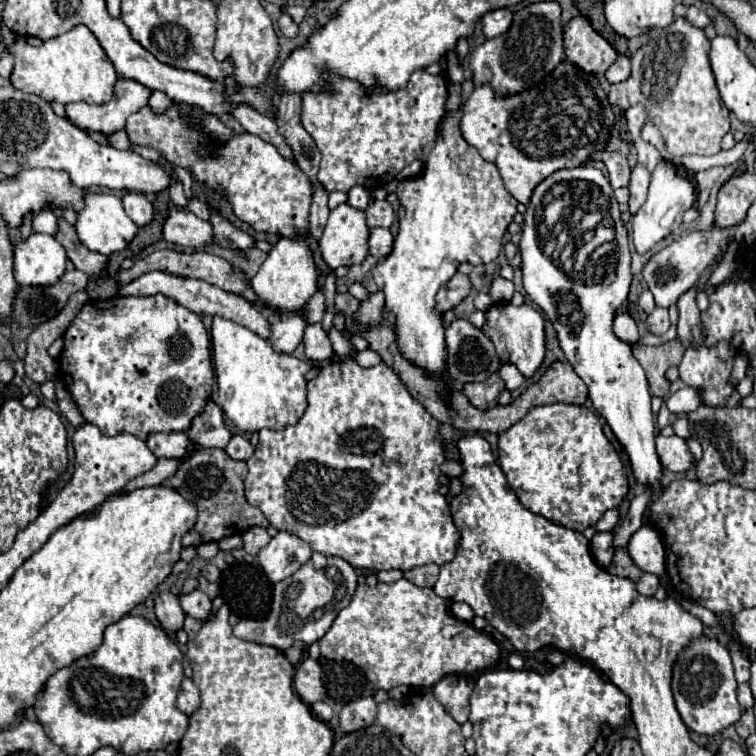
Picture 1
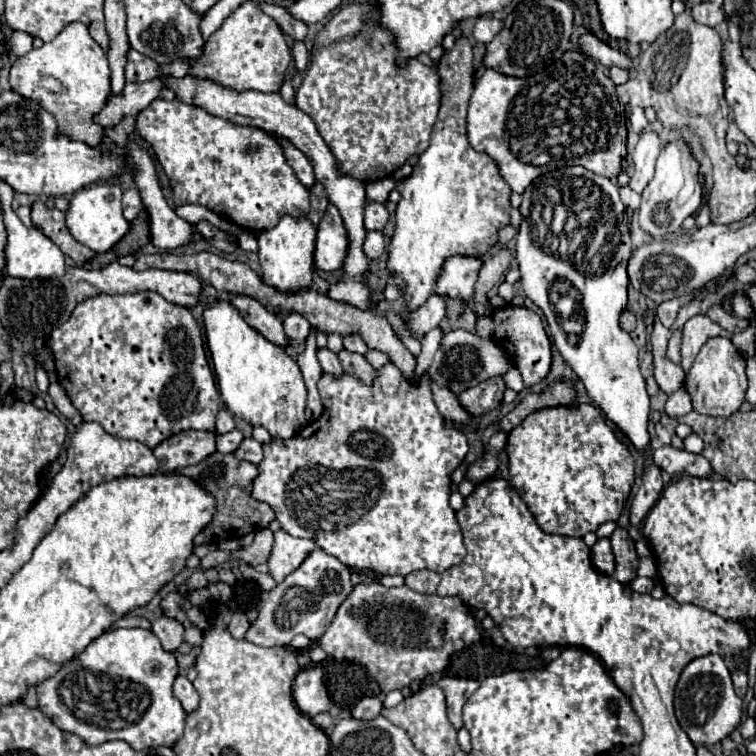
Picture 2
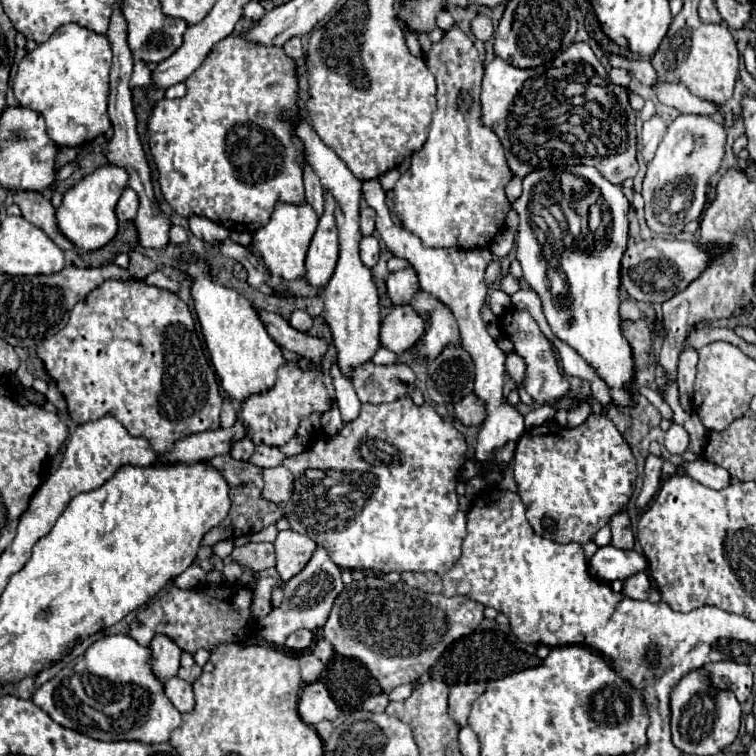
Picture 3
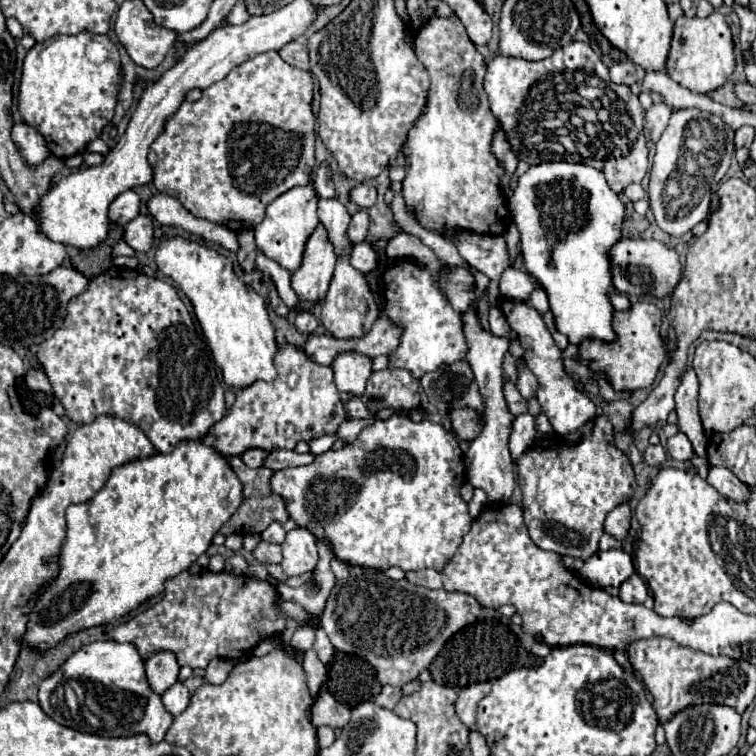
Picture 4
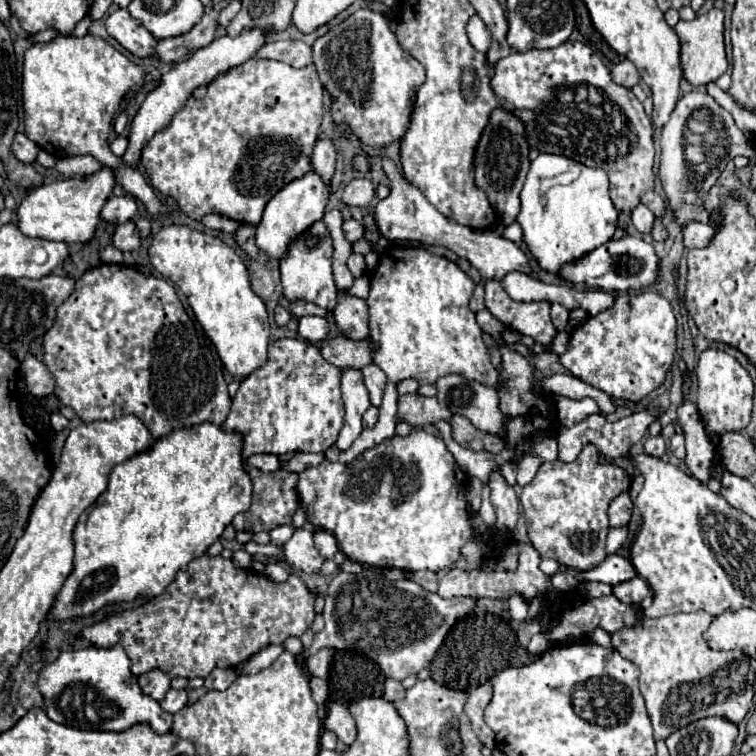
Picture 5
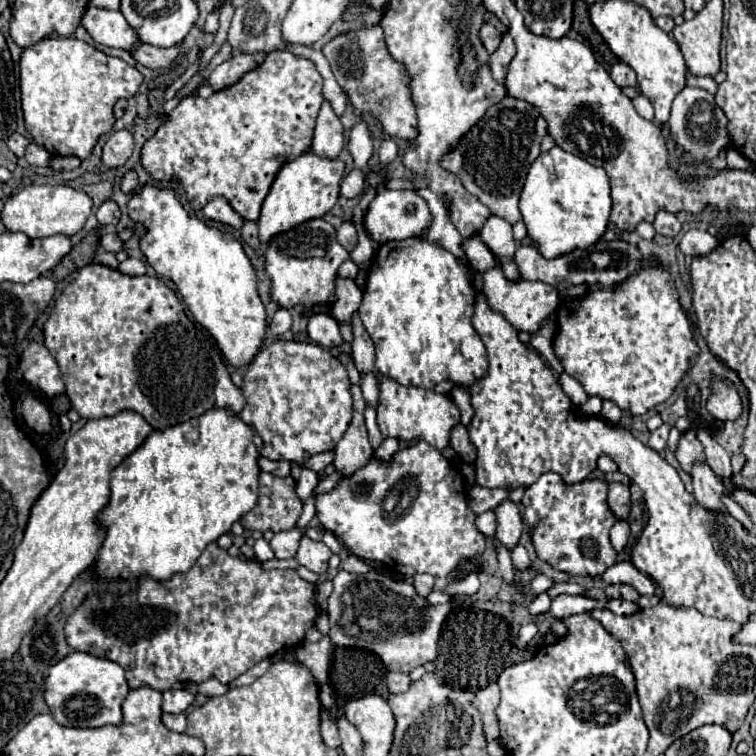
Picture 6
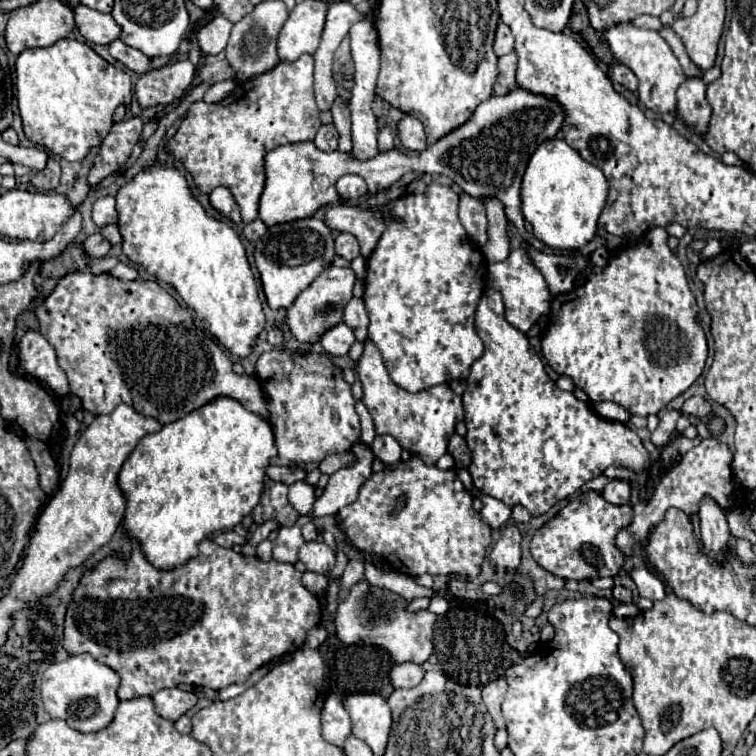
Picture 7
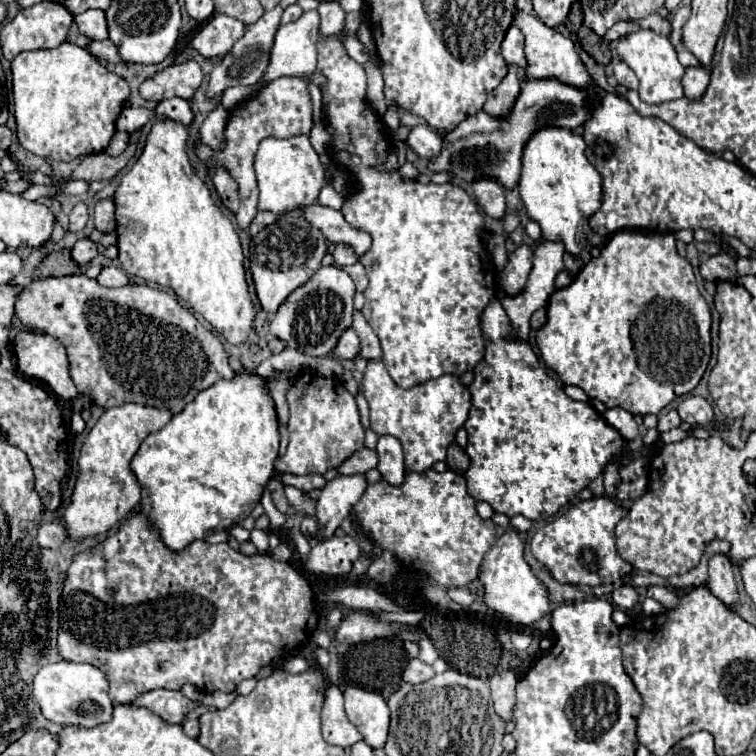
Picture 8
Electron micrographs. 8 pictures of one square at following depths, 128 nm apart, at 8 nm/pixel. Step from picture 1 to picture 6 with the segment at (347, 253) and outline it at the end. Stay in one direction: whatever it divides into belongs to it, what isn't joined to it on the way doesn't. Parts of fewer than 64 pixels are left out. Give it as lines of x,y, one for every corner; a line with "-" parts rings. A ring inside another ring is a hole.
328,102
322,104
322,110
318,114
318,124
314,130
314,140
312,140
312,152
322,156
322,158
338,158
340,150
344,144
342,136
342,122
334,114
-
324,218
310,220
290,232
278,234
270,240
266,250
266,272
272,282
272,300
282,308
292,308
296,304
334,304
334,276
338,266
348,260
350,254
338,244
336,230

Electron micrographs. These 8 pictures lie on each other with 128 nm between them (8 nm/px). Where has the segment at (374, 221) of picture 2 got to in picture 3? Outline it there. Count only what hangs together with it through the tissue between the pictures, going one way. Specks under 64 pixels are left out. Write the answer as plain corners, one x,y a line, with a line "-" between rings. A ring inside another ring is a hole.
370,206
360,210
360,228
362,228
364,236
374,234
374,220
376,220
376,212

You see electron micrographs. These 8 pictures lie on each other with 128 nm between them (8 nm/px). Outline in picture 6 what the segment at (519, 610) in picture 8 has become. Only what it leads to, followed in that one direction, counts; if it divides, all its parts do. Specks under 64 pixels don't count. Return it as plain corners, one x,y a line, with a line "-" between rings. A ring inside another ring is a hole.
506,498
494,508
494,514
496,514
496,526
498,526
496,536
510,550
514,544
518,544
522,534
520,506
510,498

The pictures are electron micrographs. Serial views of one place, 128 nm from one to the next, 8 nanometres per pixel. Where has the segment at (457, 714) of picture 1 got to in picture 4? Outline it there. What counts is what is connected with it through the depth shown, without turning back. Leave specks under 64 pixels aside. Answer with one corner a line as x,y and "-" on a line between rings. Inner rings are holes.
480,682
480,684
472,684
466,686
458,692
458,700
456,700
456,714
458,718
470,728
476,728
476,708
478,708
478,700
482,700
482,696
486,696
490,692
490,682

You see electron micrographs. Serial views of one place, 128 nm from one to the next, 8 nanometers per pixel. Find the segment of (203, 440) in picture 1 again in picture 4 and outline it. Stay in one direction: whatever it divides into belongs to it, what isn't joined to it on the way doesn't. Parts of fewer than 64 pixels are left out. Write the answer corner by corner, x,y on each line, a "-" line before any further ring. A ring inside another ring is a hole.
250,448
250,450
246,450
240,458
242,458
242,462
244,462
248,468
260,468
260,466
262,466
262,460
266,458
266,452
260,450
260,448

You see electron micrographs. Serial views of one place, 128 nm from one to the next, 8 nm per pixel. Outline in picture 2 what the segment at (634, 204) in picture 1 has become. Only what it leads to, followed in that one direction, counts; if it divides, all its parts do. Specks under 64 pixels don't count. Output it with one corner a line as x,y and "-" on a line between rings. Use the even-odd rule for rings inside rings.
646,130
640,136
640,142
632,154
634,158
634,176
630,178
630,188
638,194
648,186
648,182
654,176
654,164
660,154
660,138
654,130

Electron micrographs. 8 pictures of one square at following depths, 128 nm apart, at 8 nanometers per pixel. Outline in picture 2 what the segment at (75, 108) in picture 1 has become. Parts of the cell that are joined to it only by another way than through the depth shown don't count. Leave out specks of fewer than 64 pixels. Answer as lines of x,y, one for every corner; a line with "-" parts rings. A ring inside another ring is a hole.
160,80
150,82
126,82
120,94
112,94
106,106
94,116
94,122
102,128
114,128
120,124
126,116
136,116
140,110
144,110
152,100
158,98
162,90

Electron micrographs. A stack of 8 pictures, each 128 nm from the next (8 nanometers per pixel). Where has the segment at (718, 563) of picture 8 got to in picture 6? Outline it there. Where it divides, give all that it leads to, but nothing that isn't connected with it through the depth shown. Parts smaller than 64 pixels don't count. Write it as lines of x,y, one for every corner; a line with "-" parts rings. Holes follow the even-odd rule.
694,462
692,466
692,486
694,496
704,508
714,508
718,512
724,510
720,496
724,492
722,480
714,474
714,470
706,462

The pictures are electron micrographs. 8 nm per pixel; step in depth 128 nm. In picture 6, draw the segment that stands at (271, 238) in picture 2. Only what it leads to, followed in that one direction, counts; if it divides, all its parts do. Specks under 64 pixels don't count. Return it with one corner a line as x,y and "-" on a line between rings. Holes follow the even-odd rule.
306,152
300,158
286,162
280,168
262,204
262,212
258,218
260,240
270,242
272,236
292,230
294,226
306,220
322,218
326,212
330,212
338,200
338,180
342,180
342,174
344,174
344,164
338,158
336,160
320,158
314,152

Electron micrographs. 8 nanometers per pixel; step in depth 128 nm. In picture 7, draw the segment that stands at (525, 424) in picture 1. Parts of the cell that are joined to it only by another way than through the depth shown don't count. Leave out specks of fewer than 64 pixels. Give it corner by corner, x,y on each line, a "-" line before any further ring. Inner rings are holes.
586,492
570,500
550,522
534,534
530,552
534,560
548,572
564,580
592,580
602,576
616,576
624,564
624,554
616,548
614,538
618,530
632,522
630,506
612,506
600,492

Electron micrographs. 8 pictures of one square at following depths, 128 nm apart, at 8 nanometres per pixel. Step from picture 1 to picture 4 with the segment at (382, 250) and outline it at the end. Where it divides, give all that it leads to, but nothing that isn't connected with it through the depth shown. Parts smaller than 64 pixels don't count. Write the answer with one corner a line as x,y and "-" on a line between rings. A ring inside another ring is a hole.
358,242
352,248
350,254
350,262
354,264
354,268
358,268
360,272
372,272
378,266
378,256
376,250
368,244
368,242

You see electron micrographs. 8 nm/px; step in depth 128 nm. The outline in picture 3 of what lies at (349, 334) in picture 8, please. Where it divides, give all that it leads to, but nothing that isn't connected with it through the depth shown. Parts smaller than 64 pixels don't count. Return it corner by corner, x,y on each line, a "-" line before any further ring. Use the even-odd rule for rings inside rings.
294,310
290,316
290,326
300,332
308,332
312,328
312,316
306,310

